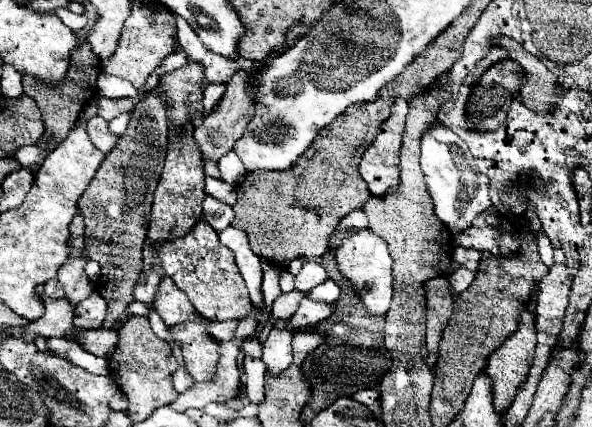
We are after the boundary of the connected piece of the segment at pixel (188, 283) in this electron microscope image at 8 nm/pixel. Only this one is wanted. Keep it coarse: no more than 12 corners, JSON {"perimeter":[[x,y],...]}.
{"perimeter":[[199,220],[153,244],[201,316],[253,308],[233,252]]}

